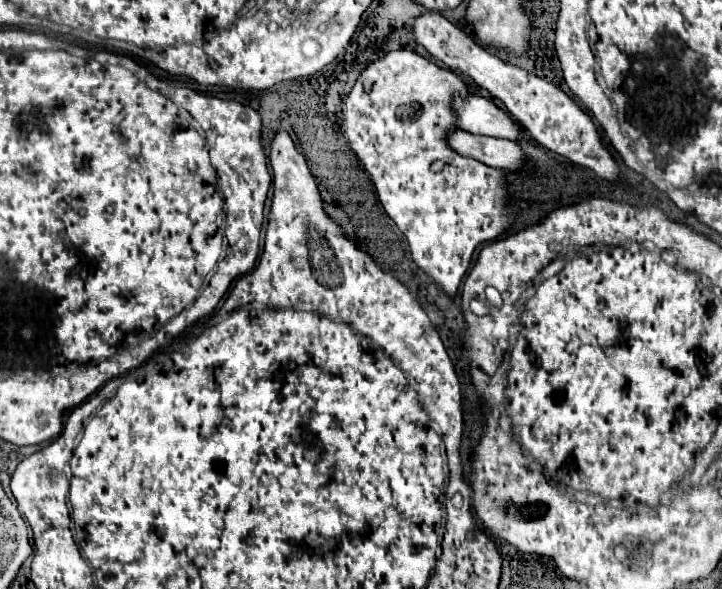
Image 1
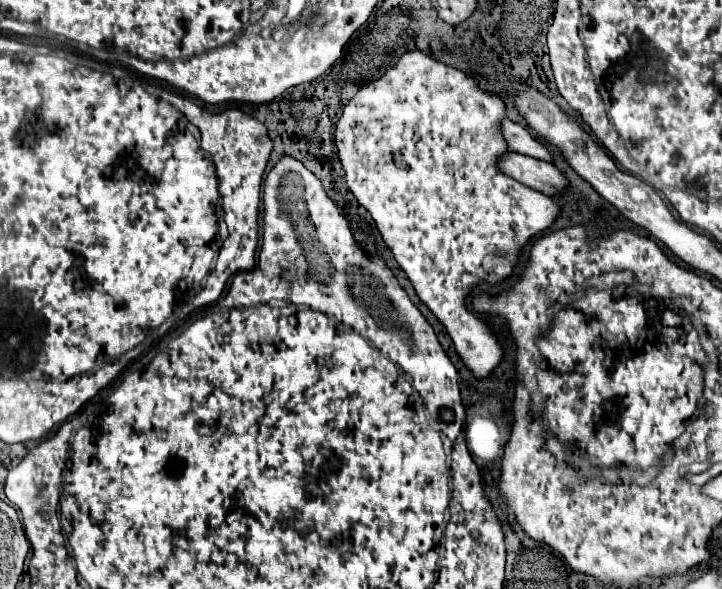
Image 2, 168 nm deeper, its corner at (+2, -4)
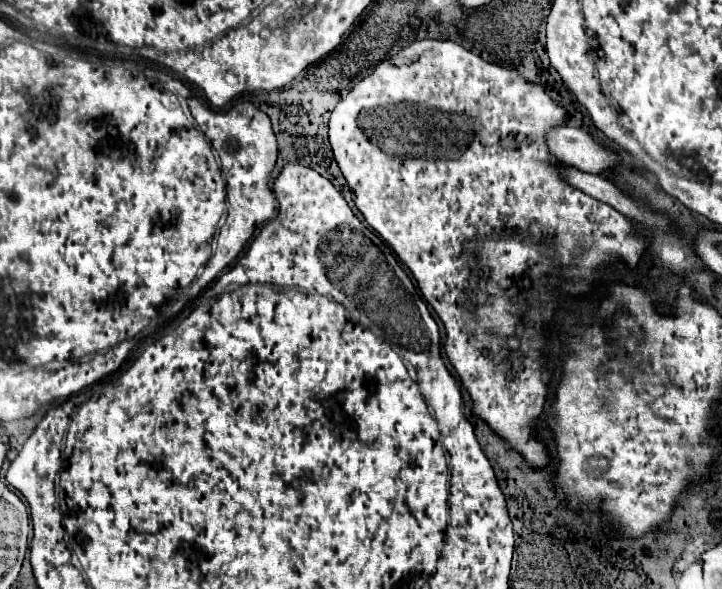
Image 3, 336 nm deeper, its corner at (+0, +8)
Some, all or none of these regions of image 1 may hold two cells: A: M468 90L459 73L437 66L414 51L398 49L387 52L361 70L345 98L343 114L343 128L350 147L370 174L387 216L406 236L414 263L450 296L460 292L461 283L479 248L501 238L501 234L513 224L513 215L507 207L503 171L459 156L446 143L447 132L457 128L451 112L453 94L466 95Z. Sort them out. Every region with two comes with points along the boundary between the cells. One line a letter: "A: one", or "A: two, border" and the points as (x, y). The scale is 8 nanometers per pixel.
A: one

